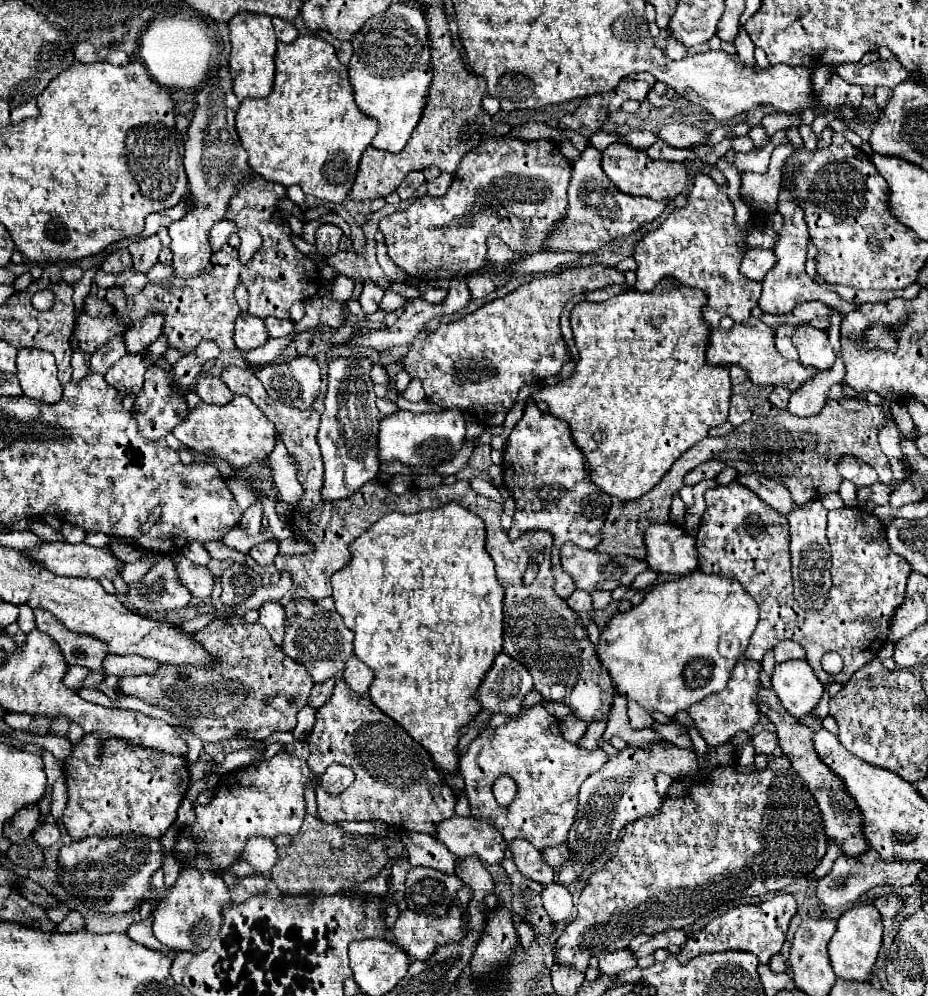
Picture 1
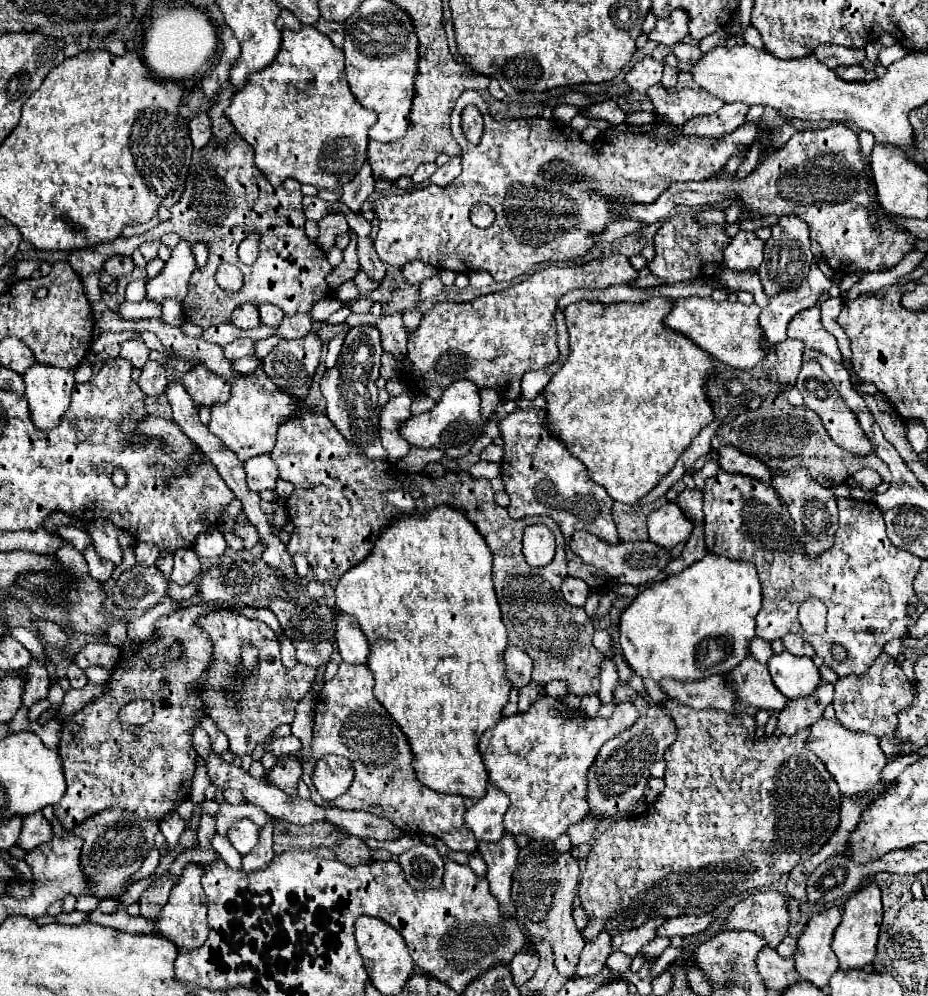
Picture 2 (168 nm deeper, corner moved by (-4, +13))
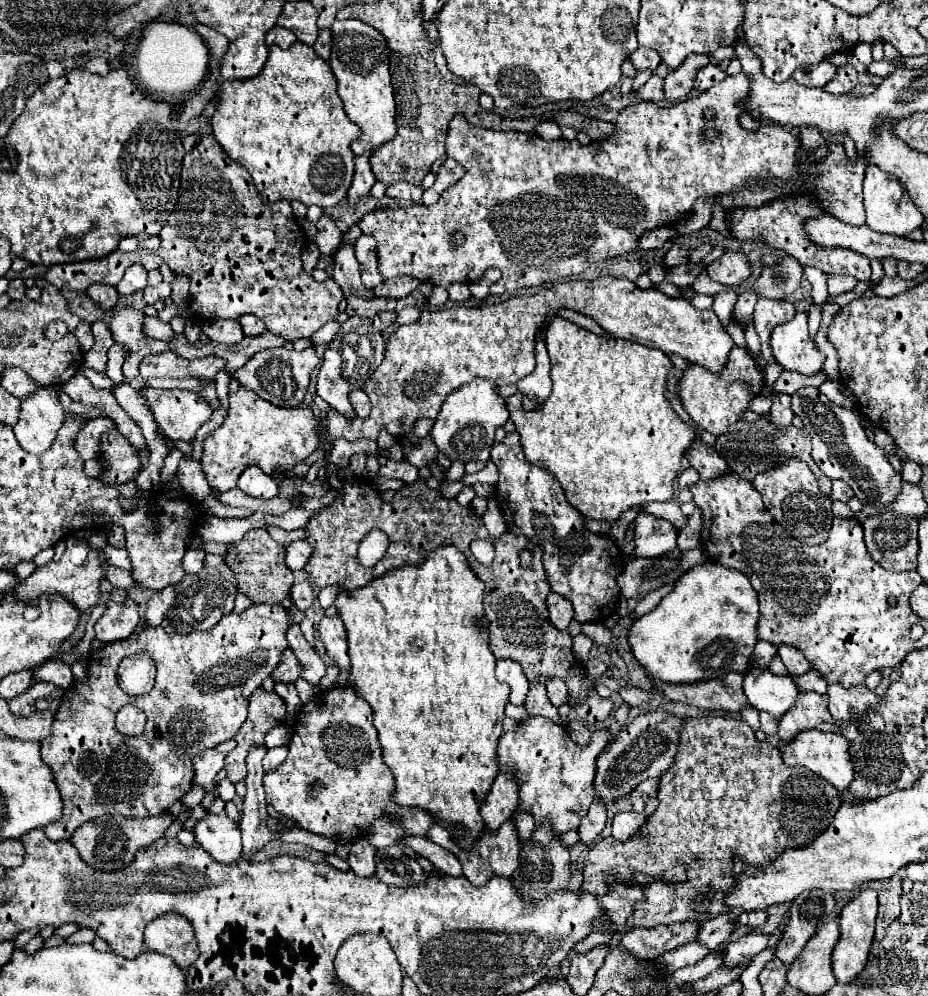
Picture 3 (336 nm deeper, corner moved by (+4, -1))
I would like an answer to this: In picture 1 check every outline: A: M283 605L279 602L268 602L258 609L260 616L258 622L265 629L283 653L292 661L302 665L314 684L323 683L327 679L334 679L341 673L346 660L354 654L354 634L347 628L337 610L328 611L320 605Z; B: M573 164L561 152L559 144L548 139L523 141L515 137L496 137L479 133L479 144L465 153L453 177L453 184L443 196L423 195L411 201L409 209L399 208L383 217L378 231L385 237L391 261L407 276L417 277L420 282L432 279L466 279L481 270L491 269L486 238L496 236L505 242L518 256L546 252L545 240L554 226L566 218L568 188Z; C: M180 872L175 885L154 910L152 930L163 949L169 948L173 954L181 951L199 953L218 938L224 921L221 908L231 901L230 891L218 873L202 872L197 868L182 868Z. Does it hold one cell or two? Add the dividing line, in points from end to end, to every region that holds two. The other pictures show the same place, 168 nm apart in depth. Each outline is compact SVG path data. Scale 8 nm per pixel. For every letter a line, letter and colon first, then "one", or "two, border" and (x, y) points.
A: two, border (285, 610), (283, 629), (282, 648)
B: one
C: one

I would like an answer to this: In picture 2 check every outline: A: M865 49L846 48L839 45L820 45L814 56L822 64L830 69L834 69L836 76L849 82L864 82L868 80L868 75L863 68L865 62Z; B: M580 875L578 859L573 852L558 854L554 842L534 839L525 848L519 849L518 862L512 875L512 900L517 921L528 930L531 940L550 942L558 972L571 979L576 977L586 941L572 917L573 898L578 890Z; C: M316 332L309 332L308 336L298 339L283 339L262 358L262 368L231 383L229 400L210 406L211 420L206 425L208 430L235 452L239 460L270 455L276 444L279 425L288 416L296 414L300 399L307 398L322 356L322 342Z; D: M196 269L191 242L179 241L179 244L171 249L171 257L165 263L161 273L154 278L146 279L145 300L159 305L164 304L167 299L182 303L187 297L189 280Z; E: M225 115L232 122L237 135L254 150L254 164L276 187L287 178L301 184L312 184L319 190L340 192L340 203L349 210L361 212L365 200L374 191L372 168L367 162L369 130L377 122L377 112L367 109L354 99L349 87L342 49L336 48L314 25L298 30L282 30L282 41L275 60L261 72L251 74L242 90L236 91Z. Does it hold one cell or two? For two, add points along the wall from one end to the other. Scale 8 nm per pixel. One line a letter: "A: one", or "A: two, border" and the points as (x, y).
A: two, border (862, 65), (855, 63), (852, 65), (839, 65), (833, 68)
B: one
C: two, border (262, 368), (261, 370), (279, 388), (299, 399)
D: one
E: two, border (366, 161), (353, 177), (340, 191)

